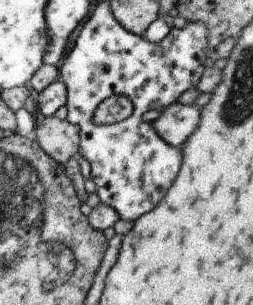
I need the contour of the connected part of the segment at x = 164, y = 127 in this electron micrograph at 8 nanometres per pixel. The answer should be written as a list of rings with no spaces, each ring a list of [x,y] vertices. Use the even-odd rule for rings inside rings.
[[[173,103],[158,114],[152,126],[156,134],[172,147],[178,147],[190,138],[200,122],[201,108],[196,105]]]

